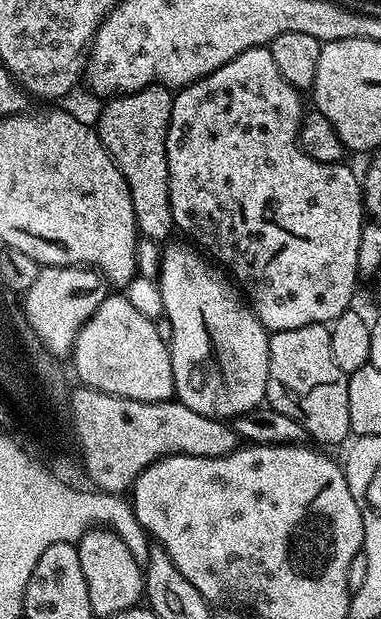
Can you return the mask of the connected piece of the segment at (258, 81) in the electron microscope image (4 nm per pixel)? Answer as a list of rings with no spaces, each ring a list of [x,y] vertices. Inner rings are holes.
[[[270,46],[254,47],[233,57],[225,65],[206,75],[204,79],[196,79],[195,82],[178,88],[177,94],[171,101],[171,120],[167,126],[169,197],[176,228],[180,232],[183,230],[188,235],[186,238],[196,248],[202,249],[220,268],[229,272],[230,278],[245,296],[251,312],[256,315],[259,324],[268,333],[301,329],[305,325],[318,323],[330,325],[352,306],[351,298],[355,295],[355,282],[360,282],[361,279],[357,269],[357,244],[361,242],[365,208],[360,176],[354,175],[346,167],[346,162],[322,163],[303,152],[303,148],[299,146],[299,126],[303,123],[305,108],[303,108],[303,99],[299,95],[302,95],[300,88],[289,85],[289,81],[281,77],[281,69],[277,69],[277,65],[273,62]]]

